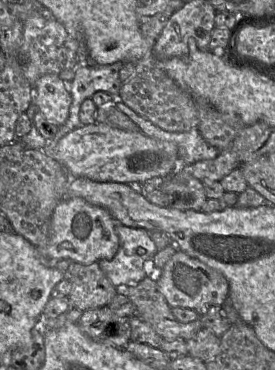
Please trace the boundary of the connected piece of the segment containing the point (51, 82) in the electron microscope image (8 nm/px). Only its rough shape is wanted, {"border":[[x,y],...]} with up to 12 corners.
{"border":[[55,74],[32,86],[33,104],[56,126],[69,116],[68,84]]}

